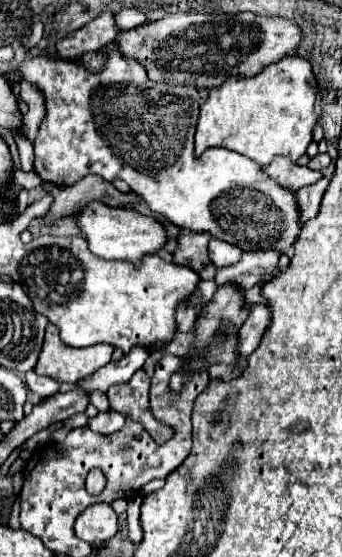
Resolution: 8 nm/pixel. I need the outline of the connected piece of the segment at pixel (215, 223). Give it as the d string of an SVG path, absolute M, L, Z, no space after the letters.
M110 42L100 50L104 54L104 66L98 72L90 72L82 62L56 56L40 56L20 64L20 78L30 82L46 102L46 116L34 138L34 172L44 182L56 186L70 186L88 174L102 176L108 182L120 178L132 192L144 198L152 212L166 216L166 220L178 228L208 232L242 250L290 248L300 232L294 192L280 188L256 162L238 152L212 147L200 158L194 156L192 142L200 106L198 90L148 80L146 68L128 56L122 56L116 42Z

